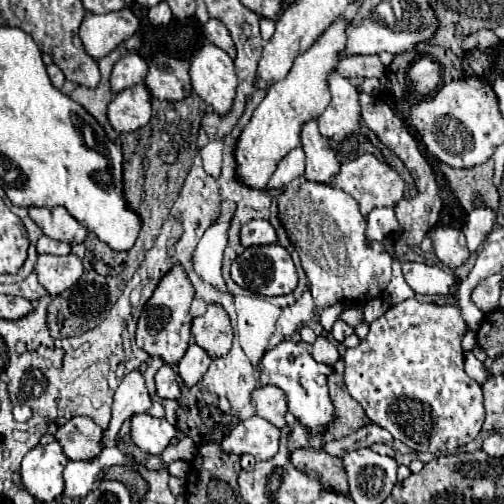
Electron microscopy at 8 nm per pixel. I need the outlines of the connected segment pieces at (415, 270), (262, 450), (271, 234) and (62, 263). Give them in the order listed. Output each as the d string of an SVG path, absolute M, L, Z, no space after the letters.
M405 262L403 276L417 294L455 294L461 278L439 266Z
M261 416L241 420L221 440L221 448L233 454L251 454L255 460L269 460L277 454L281 430Z
M249 220L239 232L239 240L243 248L251 248L261 244L275 244L277 234L267 220Z
M41 254L35 266L39 282L45 286L49 294L59 294L71 288L83 274L83 262L75 254L53 256Z

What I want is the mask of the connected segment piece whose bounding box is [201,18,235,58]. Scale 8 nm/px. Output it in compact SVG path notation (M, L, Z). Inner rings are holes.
M209 18L207 24L201 26L203 28L203 34L205 38L211 42L211 44L217 44L221 50L225 50L231 58L235 58L235 44L231 40L231 34L229 30L225 28L225 24L217 18Z

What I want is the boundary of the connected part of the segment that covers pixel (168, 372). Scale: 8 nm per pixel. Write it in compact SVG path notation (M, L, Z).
M163 364L157 374L155 374L155 386L157 386L157 396L163 400L177 400L181 396L179 388L179 376L173 370L173 366Z

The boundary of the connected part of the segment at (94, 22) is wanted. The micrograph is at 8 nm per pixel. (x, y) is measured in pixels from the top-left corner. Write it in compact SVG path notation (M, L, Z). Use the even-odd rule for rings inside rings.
M129 8L107 14L87 12L79 28L79 38L85 46L85 52L93 60L101 60L123 40L131 38L137 32L137 28L139 20Z

